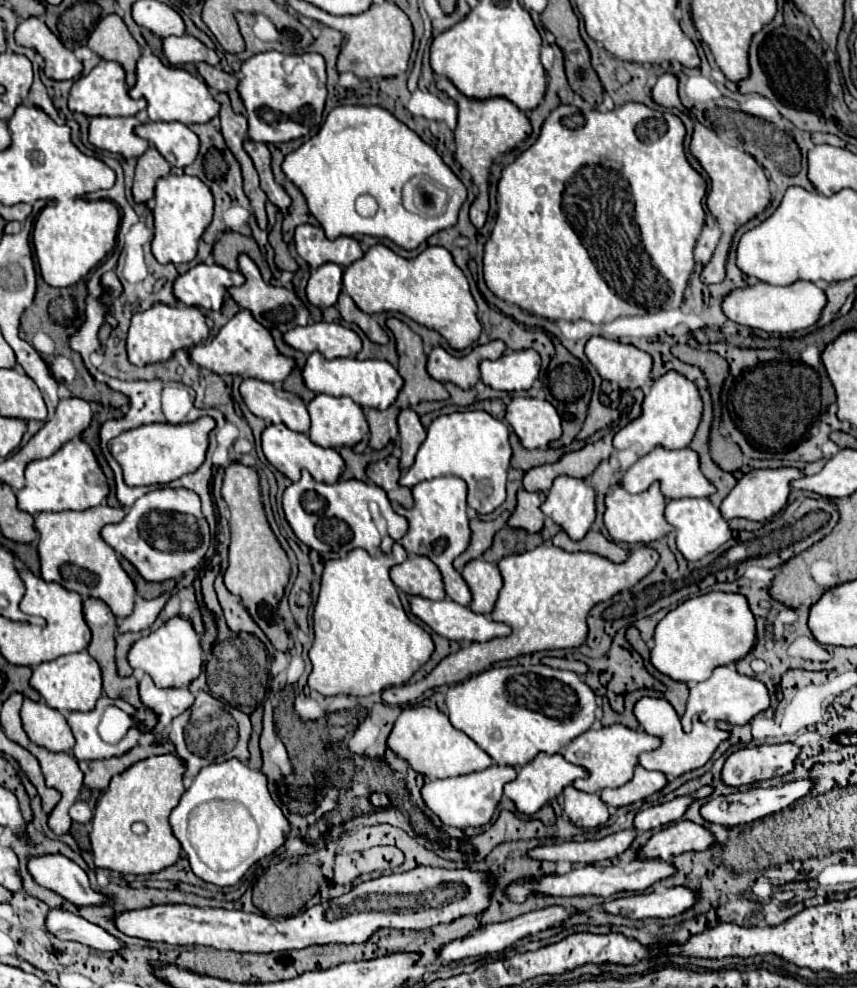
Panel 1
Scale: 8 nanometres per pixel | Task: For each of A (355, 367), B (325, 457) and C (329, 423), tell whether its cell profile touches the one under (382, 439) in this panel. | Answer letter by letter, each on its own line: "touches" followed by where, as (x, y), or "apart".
A: touches (378, 409)
B: apart
C: touches (366, 420)

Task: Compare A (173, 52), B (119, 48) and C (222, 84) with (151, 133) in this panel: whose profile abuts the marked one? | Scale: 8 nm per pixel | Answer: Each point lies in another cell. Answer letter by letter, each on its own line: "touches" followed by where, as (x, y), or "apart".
A: apart
B: apart
C: apart

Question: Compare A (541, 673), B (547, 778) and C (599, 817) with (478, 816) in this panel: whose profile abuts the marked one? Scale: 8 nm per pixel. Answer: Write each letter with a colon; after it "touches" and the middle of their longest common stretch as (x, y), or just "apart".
A: touches (504, 765)
B: touches (509, 781)
C: apart

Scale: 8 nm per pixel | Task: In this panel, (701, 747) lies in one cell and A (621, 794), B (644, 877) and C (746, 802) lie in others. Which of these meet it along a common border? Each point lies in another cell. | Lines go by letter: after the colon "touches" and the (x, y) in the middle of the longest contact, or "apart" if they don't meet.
A: touches (654, 769)
B: apart
C: apart

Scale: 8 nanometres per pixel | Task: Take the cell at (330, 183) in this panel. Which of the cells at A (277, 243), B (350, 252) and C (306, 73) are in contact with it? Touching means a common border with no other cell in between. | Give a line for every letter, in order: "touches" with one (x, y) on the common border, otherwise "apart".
A: apart
B: touches (336, 237)
C: touches (318, 129)

